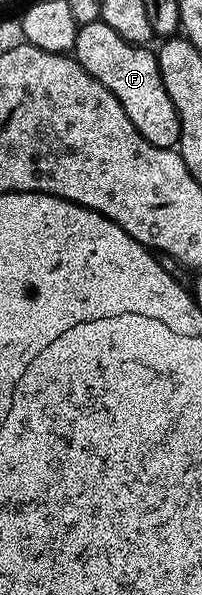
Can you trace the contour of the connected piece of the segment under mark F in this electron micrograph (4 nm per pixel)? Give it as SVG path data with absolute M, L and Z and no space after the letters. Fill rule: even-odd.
M97 21L79 24L74 58L90 77L96 78L120 102L126 117L130 117L130 121L138 129L138 133L146 137L146 141L150 141L156 147L175 148L180 141L180 118L174 109L174 101L166 89L164 78L160 76L159 58L153 52L151 55L148 50L147 46L126 41L118 32L110 29L110 25Z

